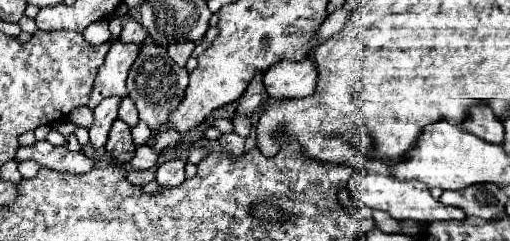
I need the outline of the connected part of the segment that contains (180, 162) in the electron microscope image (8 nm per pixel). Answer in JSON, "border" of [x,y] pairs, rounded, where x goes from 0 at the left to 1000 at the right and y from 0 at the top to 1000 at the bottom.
{"border":[[[341,660],[341,668],[329,668],[329,676],[314,685],[306,701],[306,751],[318,776],[345,776],[345,768],[353,768],[357,743],[365,743],[361,685],[365,685],[361,660]]]}

